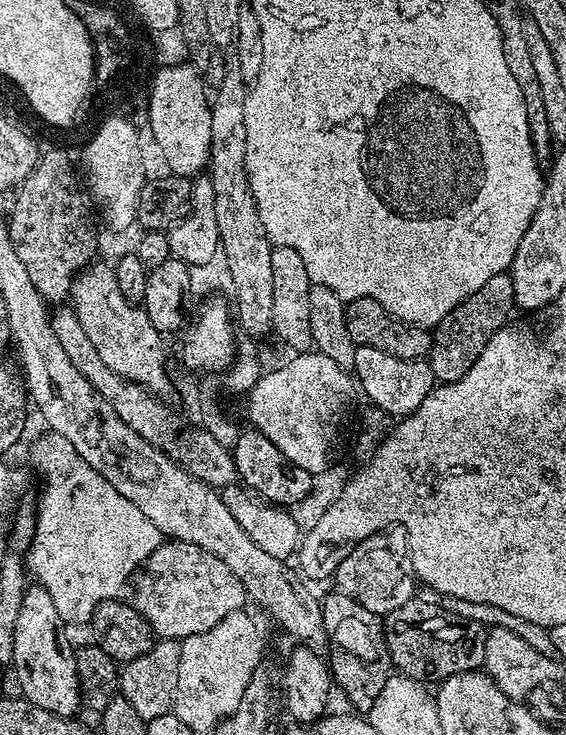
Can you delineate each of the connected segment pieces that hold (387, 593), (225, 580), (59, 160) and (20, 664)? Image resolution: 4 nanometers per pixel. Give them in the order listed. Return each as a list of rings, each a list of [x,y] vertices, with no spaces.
[[[377,534],[366,538],[342,558],[334,573],[335,591],[346,594],[346,598],[354,598],[358,606],[366,606],[381,618],[388,616],[398,606],[406,606],[406,602],[414,599],[408,593],[408,583],[414,577],[406,567],[406,544],[403,539],[391,540],[388,534]]]
[[[174,539],[160,543],[158,550],[150,554],[142,571],[135,577],[135,584],[131,603],[162,640],[179,642],[190,634],[202,634],[226,618],[226,614],[241,611],[246,603],[243,584],[226,562],[198,545]]]
[[[60,148],[41,151],[39,162],[15,189],[14,196],[12,213],[7,213],[6,219],[18,259],[26,265],[34,286],[38,286],[38,294],[44,296],[45,301],[67,301],[73,280],[97,259],[96,228],[84,201],[86,192],[77,165],[75,168]]]
[[[41,584],[25,588],[18,622],[14,625],[14,658],[10,665],[20,683],[19,695],[50,714],[75,717],[80,711],[80,683],[73,645],[60,644],[62,621],[50,594]]]

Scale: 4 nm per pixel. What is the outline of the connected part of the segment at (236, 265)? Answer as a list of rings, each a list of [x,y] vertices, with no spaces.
[[[232,66],[225,77],[215,85],[216,93],[210,96],[210,158],[206,169],[207,179],[214,186],[214,214],[218,218],[222,260],[228,267],[228,280],[236,295],[234,320],[239,331],[248,336],[264,336],[272,332],[273,315],[273,263],[272,239],[262,226],[254,194],[250,190],[246,154],[250,151],[250,108],[248,112],[249,85],[242,78],[240,69]]]

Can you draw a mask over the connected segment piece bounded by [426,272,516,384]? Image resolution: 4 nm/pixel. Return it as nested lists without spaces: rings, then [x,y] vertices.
[[[499,272],[486,282],[486,286],[481,286],[479,290],[474,290],[470,298],[466,298],[442,322],[438,322],[434,331],[431,333],[432,349],[428,351],[427,361],[434,370],[437,381],[441,384],[458,382],[474,362],[478,362],[478,354],[490,342],[492,335],[500,327],[509,323],[511,312],[516,308],[516,299],[514,298],[514,282],[508,272]]]

